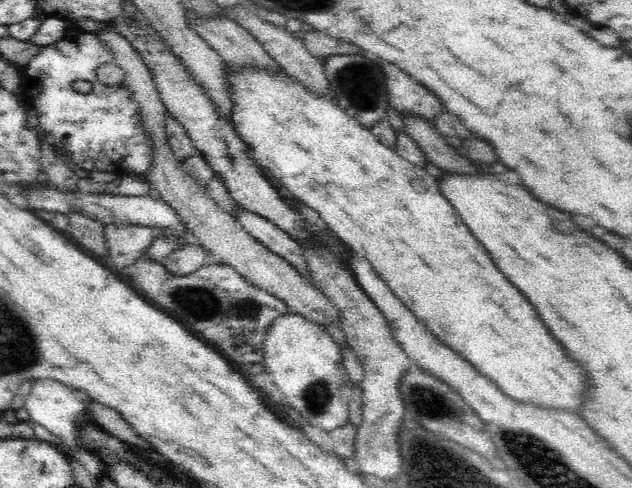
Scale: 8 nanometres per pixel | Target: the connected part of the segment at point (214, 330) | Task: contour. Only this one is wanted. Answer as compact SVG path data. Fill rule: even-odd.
M142 254L126 272L136 288L144 292L156 306L176 318L182 326L188 326L200 340L206 340L214 350L228 356L238 364L256 364L264 354L264 334L278 316L287 314L284 301L246 282L231 266L213 264L202 266L188 276L170 274L161 262L152 262Z

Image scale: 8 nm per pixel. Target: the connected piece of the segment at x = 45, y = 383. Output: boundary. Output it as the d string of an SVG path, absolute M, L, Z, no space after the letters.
M38 379L32 382L29 394L25 397L23 415L47 428L69 448L81 448L79 428L76 427L75 422L78 420L80 412L84 412L84 405L82 399L76 397L73 387L66 386L54 379Z

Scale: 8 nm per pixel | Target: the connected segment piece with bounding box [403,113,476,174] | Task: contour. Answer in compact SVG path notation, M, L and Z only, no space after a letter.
M406 113L403 122L405 132L418 143L425 158L440 167L444 173L476 174L476 166L472 166L466 156L456 153L456 148L446 143L445 136L435 126L434 121L414 113Z

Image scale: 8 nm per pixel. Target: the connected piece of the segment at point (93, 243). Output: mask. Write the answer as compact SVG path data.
M75 210L68 214L68 218L70 227L74 228L72 236L78 244L82 244L94 256L109 256L109 248L104 235L105 226L102 223Z

